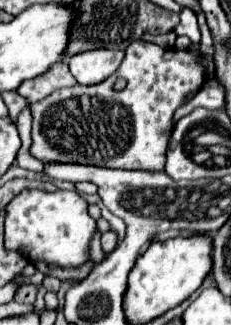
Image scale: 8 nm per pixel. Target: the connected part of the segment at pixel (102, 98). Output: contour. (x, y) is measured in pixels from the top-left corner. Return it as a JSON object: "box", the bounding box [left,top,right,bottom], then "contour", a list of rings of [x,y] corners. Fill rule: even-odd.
{"box":[31,40,205,172],"contour":[[[135,40],[127,46],[125,58],[117,72],[95,86],[73,86],[63,88],[59,92],[49,94],[41,102],[31,104],[33,116],[33,144],[31,154],[43,162],[75,162],[75,164],[91,164],[91,166],[107,166],[107,168],[123,168],[123,170],[149,170],[163,172],[165,170],[165,150],[175,128],[173,114],[181,108],[191,94],[197,94],[205,82],[205,68],[201,64],[201,56],[187,50],[163,48],[153,42]],[[125,78],[127,86],[123,90],[113,90],[113,84]]]}

